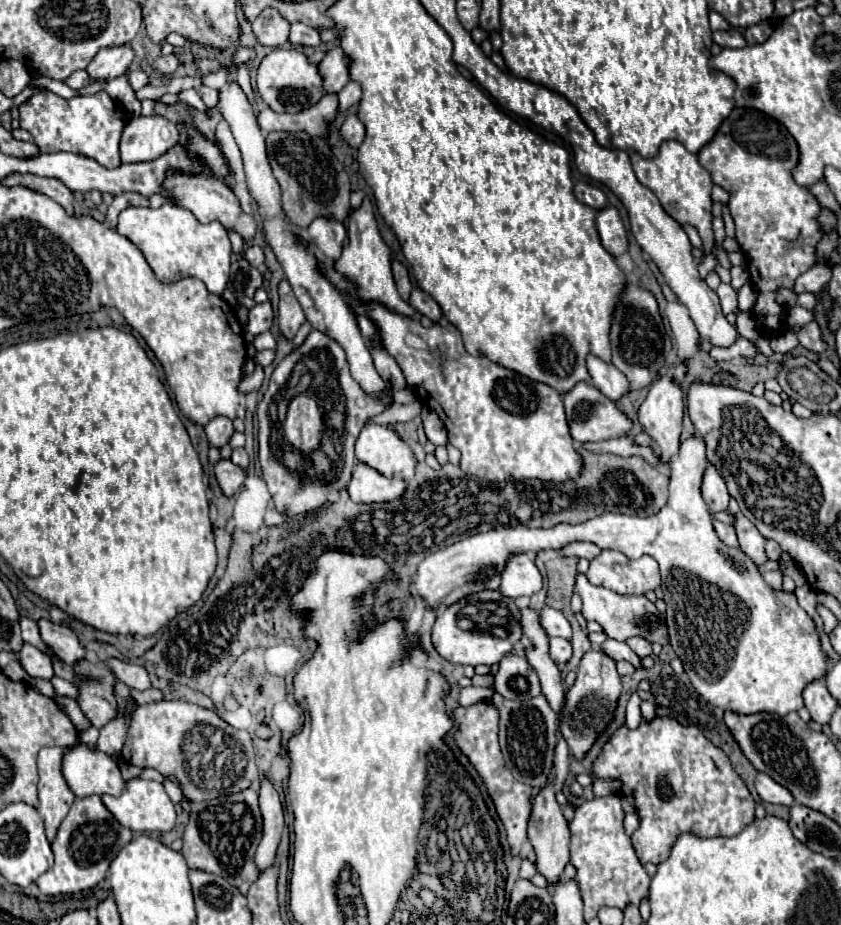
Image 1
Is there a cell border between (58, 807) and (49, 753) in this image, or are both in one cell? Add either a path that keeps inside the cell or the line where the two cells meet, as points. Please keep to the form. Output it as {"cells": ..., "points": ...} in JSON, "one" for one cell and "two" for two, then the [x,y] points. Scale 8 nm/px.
{"cells":"one","points":[[56,780]]}

